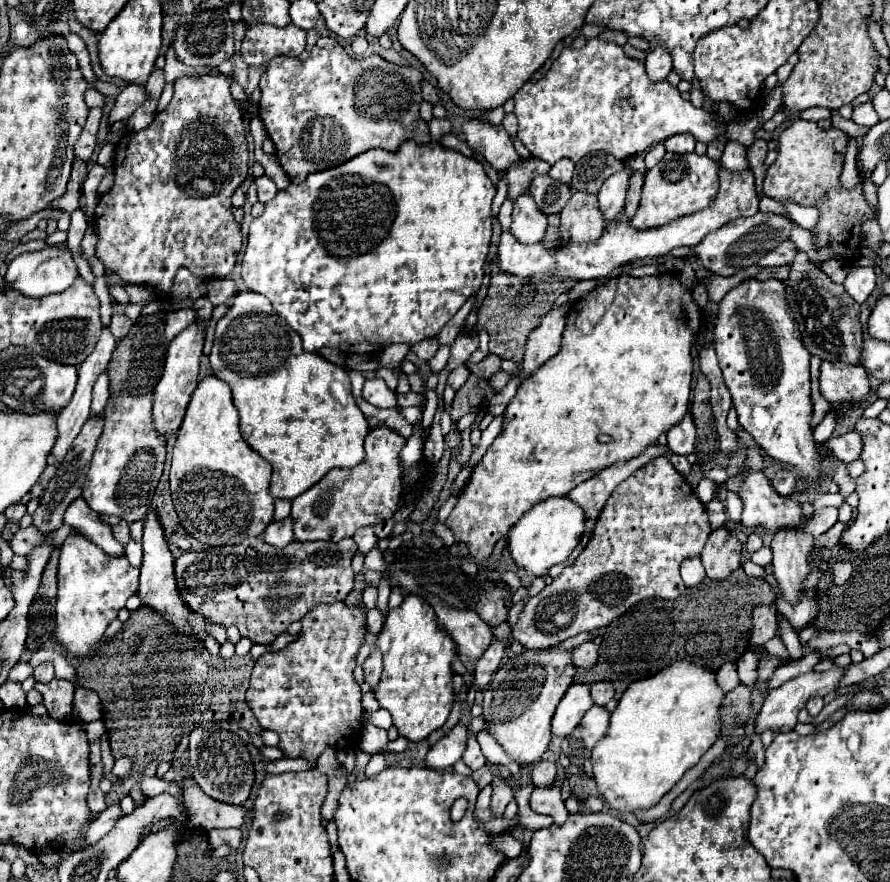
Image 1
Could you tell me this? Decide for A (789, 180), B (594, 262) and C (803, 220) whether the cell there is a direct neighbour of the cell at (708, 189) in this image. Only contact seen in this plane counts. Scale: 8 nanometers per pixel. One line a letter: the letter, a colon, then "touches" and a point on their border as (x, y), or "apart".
A: apart
B: touches (680, 217)
C: apart

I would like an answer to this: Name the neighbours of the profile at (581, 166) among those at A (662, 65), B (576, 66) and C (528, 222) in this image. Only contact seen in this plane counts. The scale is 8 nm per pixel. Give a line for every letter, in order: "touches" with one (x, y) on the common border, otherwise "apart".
A: apart
B: touches (601, 150)
C: apart

